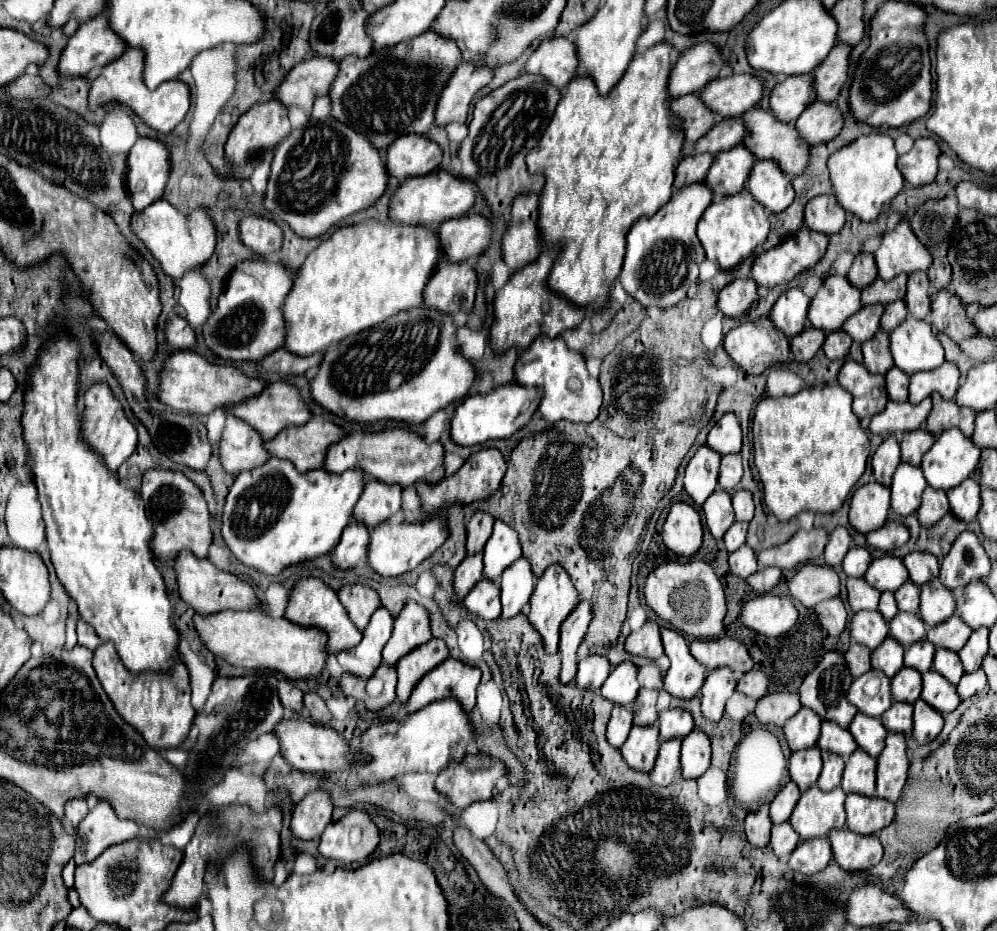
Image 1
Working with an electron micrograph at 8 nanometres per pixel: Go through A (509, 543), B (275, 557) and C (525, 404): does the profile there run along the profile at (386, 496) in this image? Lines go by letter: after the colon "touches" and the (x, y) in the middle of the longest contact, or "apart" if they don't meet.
A: apart
B: touches (359, 498)
C: apart

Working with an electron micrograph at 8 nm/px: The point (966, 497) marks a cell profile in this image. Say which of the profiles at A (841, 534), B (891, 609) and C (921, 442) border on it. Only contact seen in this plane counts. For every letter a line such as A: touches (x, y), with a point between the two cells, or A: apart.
A: apart
B: apart
C: apart

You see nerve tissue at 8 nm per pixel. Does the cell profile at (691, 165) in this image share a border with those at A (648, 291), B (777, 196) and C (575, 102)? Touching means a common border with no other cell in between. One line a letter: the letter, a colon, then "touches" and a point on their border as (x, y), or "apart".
A: touches (689, 183)
B: apart
C: touches (675, 172)

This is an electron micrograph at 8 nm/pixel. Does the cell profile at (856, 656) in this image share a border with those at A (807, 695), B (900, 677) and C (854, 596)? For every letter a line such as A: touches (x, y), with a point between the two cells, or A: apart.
A: touches (847, 665)
B: apart
C: apart

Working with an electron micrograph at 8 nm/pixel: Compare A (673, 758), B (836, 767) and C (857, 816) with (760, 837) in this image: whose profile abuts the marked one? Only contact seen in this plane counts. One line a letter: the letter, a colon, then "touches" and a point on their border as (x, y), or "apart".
A: apart
B: apart
C: apart

